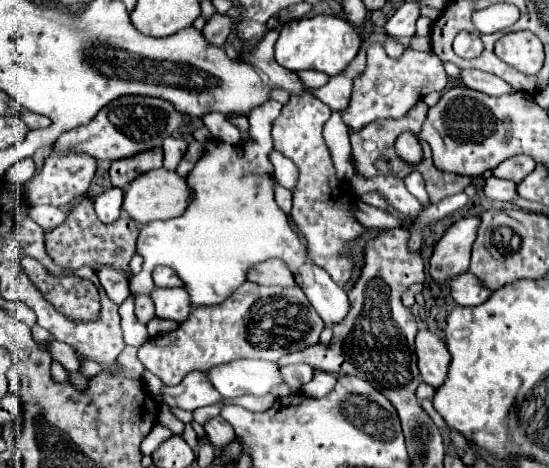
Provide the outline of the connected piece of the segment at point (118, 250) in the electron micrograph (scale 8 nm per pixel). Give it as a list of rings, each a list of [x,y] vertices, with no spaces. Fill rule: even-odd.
[[[82,198],[74,206],[74,210],[68,214],[66,222],[46,234],[46,252],[54,260],[54,264],[62,268],[72,268],[72,270],[80,266],[90,266],[92,270],[96,270],[102,264],[128,268],[128,262],[136,252],[136,236],[138,236],[138,226],[134,220],[130,220],[128,216],[122,216],[112,224],[104,224],[98,220],[92,200]]]

